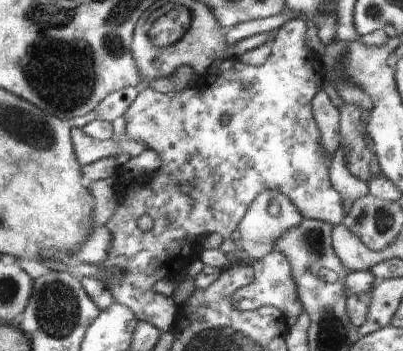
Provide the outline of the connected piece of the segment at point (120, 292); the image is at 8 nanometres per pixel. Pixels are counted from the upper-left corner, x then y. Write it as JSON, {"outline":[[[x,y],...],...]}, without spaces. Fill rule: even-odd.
{"outline":[[[291,19],[279,28],[273,36],[271,53],[260,66],[244,64],[239,58],[231,56],[217,66],[213,75],[200,78],[192,87],[181,91],[161,93],[153,88],[141,91],[125,111],[123,119],[127,137],[156,151],[163,165],[149,175],[143,185],[139,185],[142,189],[137,186],[135,194],[131,190],[129,195],[125,193],[129,181],[123,177],[121,169],[115,171],[114,190],[120,202],[105,225],[112,231],[113,245],[102,264],[106,270],[118,269],[123,280],[115,286],[110,280],[101,280],[109,285],[115,301],[129,306],[140,321],[154,325],[161,333],[171,329],[177,304],[172,296],[165,297],[153,291],[153,284],[160,279],[178,278],[185,273],[190,261],[191,241],[209,234],[219,234],[223,239],[229,237],[238,229],[247,208],[262,191],[277,190],[285,194],[303,218],[336,226],[346,216],[341,195],[330,182],[331,157],[322,146],[320,129],[313,117],[311,100],[323,90],[324,72],[321,56],[307,43],[305,21]],[[141,215],[149,215],[153,219],[150,231],[143,232],[137,226],[136,221]]]}

